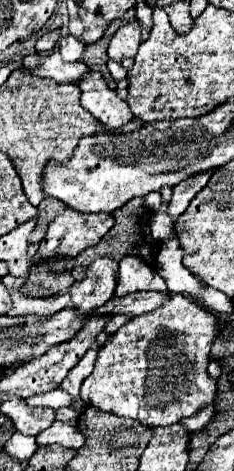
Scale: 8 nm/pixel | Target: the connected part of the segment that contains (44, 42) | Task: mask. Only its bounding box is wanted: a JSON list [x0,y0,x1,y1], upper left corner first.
[36,30,60,50]

